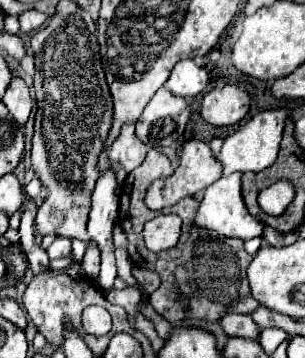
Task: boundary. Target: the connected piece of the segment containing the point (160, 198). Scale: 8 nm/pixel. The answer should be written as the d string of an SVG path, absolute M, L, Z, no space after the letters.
M191 139L183 145L181 157L179 157L179 167L175 169L175 173L167 179L157 179L149 189L147 189L147 197L145 203L149 209L153 211L161 211L165 207L173 207L175 203L179 203L185 197L193 197L195 193L207 189L211 183L215 183L219 177L223 175L223 167L217 161L217 157L213 155L211 147L199 139Z

